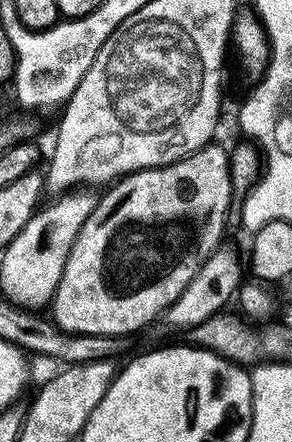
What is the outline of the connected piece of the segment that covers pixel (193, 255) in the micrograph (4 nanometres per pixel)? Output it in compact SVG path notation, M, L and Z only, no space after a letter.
M209 146L203 148L198 154L194 154L185 160L179 160L176 164L171 164L165 168L151 168L145 172L133 172L130 176L125 176L115 186L107 189L108 193L103 193L100 205L90 216L90 222L82 230L70 258L66 262L66 274L62 274L62 282L56 291L56 298L50 305L50 316L57 328L71 336L113 336L129 338L135 332L140 332L143 328L148 328L156 319L160 320L172 304L178 302L196 275L207 264L207 260L225 243L224 231L228 228L228 215L232 212L232 200L236 196L235 188L231 180L231 155L227 148L216 148Z

